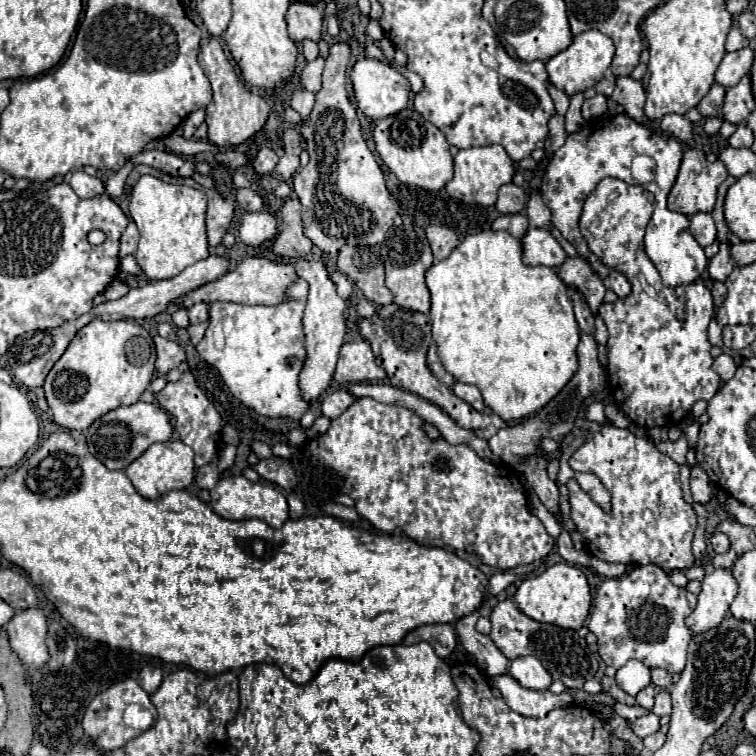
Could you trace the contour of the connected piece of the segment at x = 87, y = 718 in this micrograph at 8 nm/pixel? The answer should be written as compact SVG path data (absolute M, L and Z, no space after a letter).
M128 678L96 694L96 698L86 708L82 726L84 734L90 736L90 740L96 744L100 752L112 752L116 748L122 748L128 740L136 738L144 730L148 730L154 724L154 718L156 718L156 708L150 702L150 696L138 686L138 682Z

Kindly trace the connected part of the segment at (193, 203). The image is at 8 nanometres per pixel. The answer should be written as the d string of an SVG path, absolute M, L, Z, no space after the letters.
M142 176L132 188L130 218L140 232L134 258L150 280L168 280L184 268L208 258L208 240L204 228L206 196L202 190L166 184L154 176Z

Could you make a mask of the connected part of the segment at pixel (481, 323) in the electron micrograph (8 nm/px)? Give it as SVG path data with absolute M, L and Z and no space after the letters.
M484 230L472 236L466 236L456 248L454 252L440 260L434 262L428 272L426 272L426 286L430 290L432 296L432 308L430 308L430 320L432 320L432 338L438 346L438 358L444 364L444 368L458 380L458 382L466 382L466 384L474 384L484 398L484 404L490 406L504 422L512 422L512 420L522 420L530 414L534 414L538 408L544 408L564 386L566 382L574 376L574 372L578 370L578 360L576 360L576 346L580 342L580 328L578 322L574 318L572 312L572 302L566 296L566 284L560 280L558 272L554 268L548 266L526 266L522 262L522 240L514 238L512 234L508 234L506 230Z

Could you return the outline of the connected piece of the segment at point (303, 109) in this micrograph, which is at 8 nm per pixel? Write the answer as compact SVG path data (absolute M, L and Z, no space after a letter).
M296 90L290 98L290 106L304 118L308 118L308 112L312 110L314 106L314 94L312 92L306 92L306 90Z

